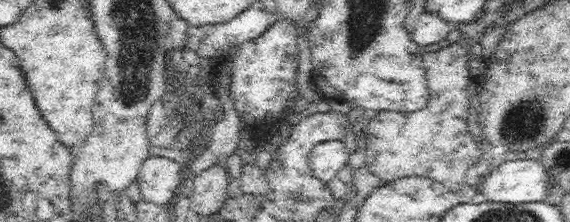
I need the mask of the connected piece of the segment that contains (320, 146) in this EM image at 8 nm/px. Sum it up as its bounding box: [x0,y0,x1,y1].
[308,140,351,184]

